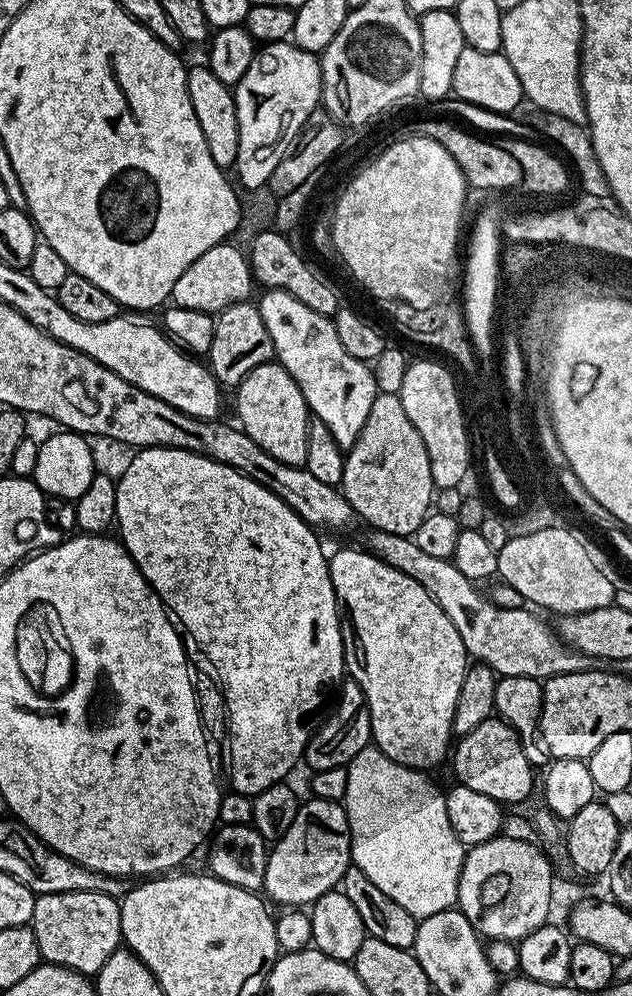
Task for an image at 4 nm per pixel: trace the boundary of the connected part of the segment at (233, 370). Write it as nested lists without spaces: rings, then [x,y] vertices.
[[[255,303],[231,304],[218,313],[215,321],[214,342],[210,342],[206,364],[221,386],[239,386],[246,374],[250,374],[250,370],[273,359],[270,330],[266,330],[266,322],[262,322],[262,314]]]

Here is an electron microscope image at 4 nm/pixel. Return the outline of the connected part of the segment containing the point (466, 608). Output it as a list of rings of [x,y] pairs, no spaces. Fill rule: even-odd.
[[[375,530],[367,533],[367,547],[390,566],[412,576],[442,606],[446,618],[454,622],[454,630],[462,634],[469,657],[473,661],[486,664],[497,677],[525,676],[545,681],[549,676],[561,676],[564,672],[591,672],[594,668],[593,657],[583,656],[575,648],[564,643],[555,631],[552,632],[535,616],[535,611],[527,607],[503,609],[476,590],[477,585],[458,570],[451,560],[433,558],[416,545],[410,536],[399,536]],[[532,611],[532,612],[528,612]]]

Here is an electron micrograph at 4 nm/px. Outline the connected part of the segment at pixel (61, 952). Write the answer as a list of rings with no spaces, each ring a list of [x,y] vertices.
[[[67,892],[36,896],[30,921],[34,938],[38,938],[40,959],[45,964],[57,964],[89,978],[106,966],[106,958],[121,947],[122,922],[120,900],[97,892]]]

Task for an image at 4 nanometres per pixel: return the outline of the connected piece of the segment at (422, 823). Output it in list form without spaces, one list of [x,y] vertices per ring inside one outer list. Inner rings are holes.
[[[374,746],[358,750],[347,764],[346,794],[342,801],[344,812],[348,815],[348,825],[352,835],[352,864],[386,898],[394,898],[402,910],[411,916],[423,918],[438,914],[453,907],[458,901],[458,882],[464,865],[466,845],[454,834],[450,826],[450,816],[446,814],[446,798],[442,788],[432,784],[427,771],[407,768],[382,754]]]

